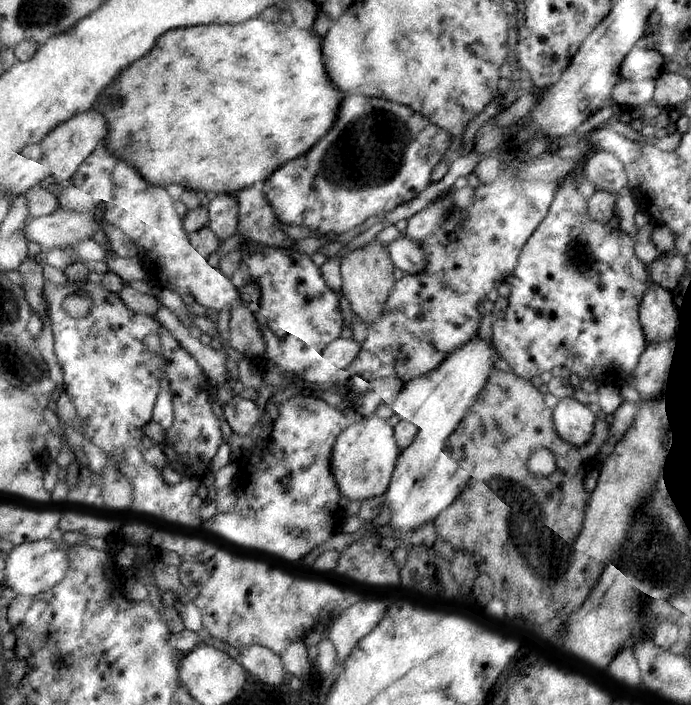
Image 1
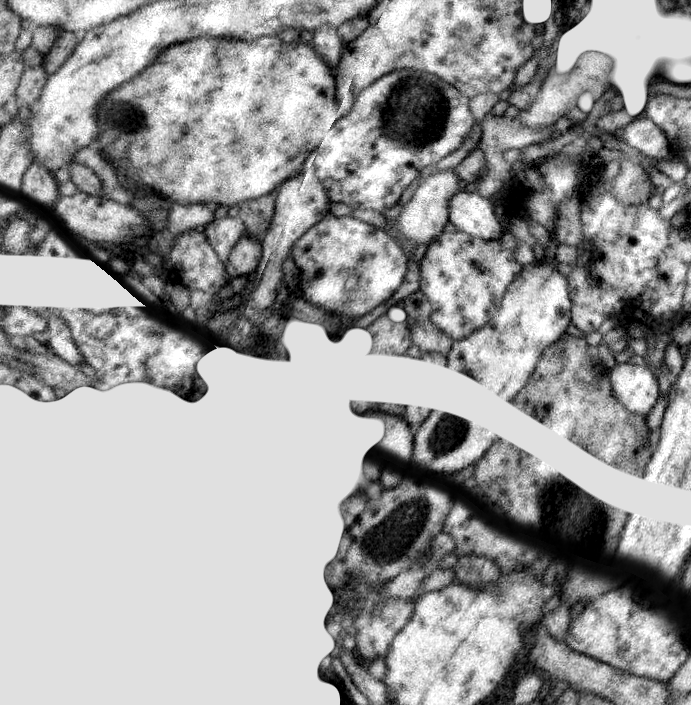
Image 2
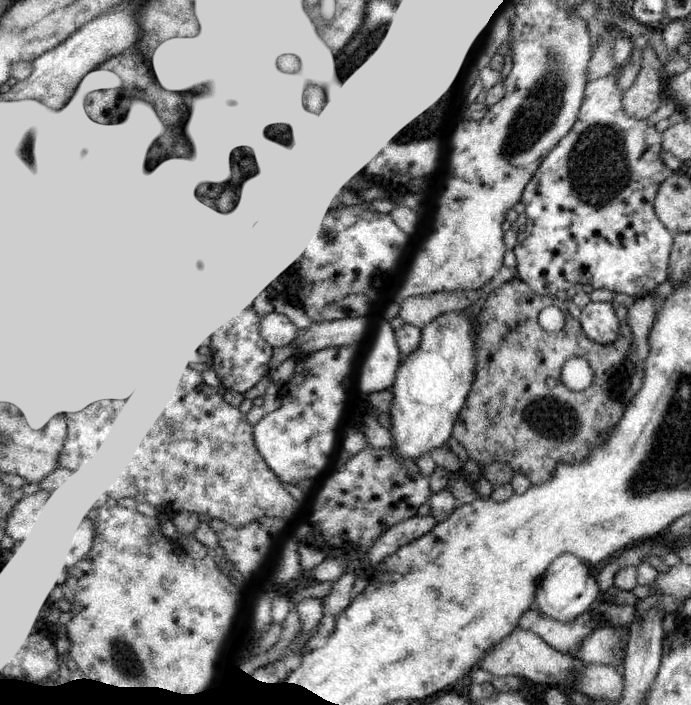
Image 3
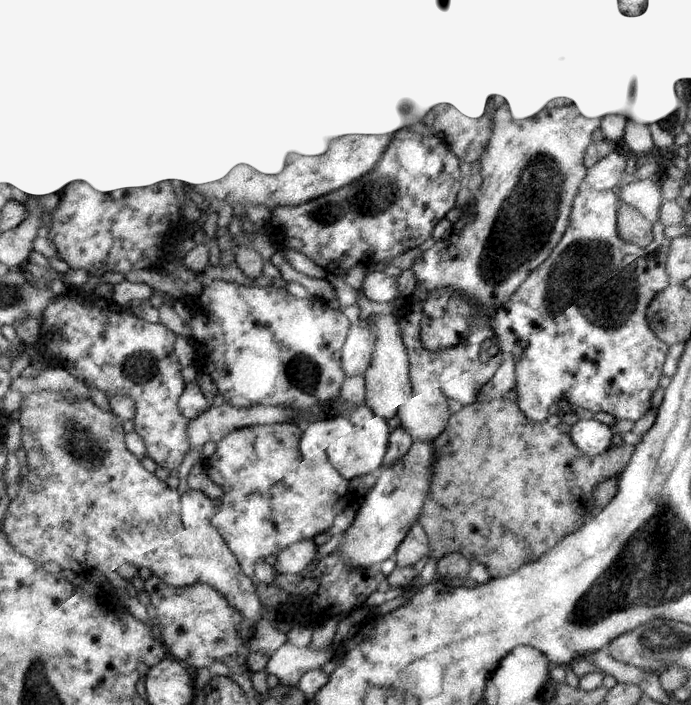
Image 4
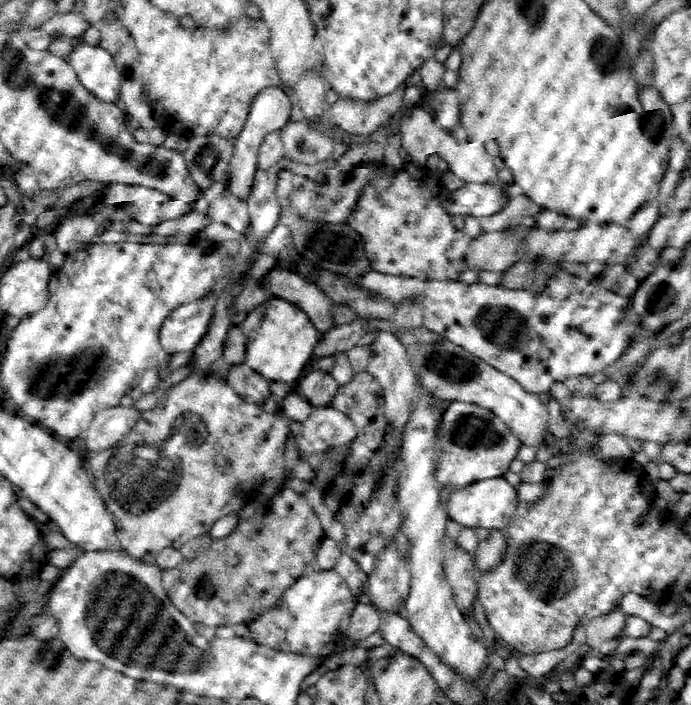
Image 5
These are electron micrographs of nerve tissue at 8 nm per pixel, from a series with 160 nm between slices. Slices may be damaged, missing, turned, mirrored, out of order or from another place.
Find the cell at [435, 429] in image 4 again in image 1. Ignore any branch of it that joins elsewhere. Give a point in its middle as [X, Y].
[369, 275]

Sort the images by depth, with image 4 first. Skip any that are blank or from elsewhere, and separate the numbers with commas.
4, 3, 1, 2, 5

